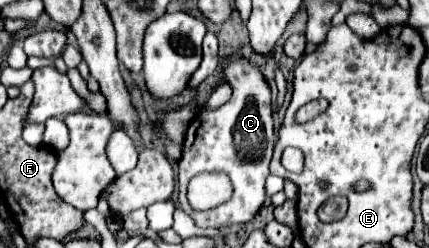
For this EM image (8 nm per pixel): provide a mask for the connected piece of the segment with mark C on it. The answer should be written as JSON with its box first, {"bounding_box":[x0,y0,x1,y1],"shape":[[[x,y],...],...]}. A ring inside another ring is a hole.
{"bounding_box":[178,64,274,228],"shape":[[[232,64],[226,70],[228,84],[232,86],[232,96],[226,104],[222,104],[214,112],[202,112],[198,114],[186,132],[182,158],[178,162],[178,182],[180,192],[178,199],[180,208],[196,222],[200,228],[226,228],[234,224],[244,224],[256,216],[260,206],[266,200],[266,178],[270,174],[268,166],[272,160],[272,148],[274,148],[274,118],[272,118],[272,102],[270,102],[270,88],[258,68],[252,64]],[[222,170],[230,176],[234,186],[234,196],[210,210],[210,212],[194,212],[188,206],[187,190],[188,180],[200,172],[214,172]]]}

